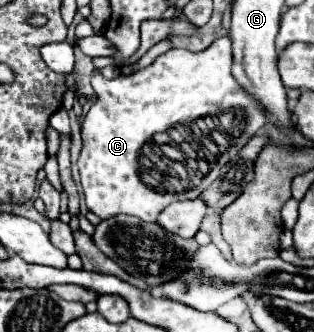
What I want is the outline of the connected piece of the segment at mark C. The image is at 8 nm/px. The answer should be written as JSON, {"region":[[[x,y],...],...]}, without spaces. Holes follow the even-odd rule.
{"region":[[[222,37],[200,53],[192,53],[186,49],[170,49],[160,55],[150,67],[136,71],[128,77],[116,77],[106,81],[100,71],[94,71],[92,85],[94,89],[100,89],[100,97],[84,119],[84,147],[78,157],[80,181],[86,205],[92,213],[96,213],[100,219],[110,219],[122,213],[154,223],[164,207],[174,201],[196,199],[220,175],[222,165],[234,159],[240,147],[250,137],[254,137],[258,129],[262,129],[262,125],[266,123],[264,109],[240,89],[240,85],[230,73],[230,67],[232,41],[230,37]],[[222,113],[232,115],[228,127],[214,125],[212,131],[208,129],[208,135],[196,135],[196,125],[200,117],[218,117]]]}

